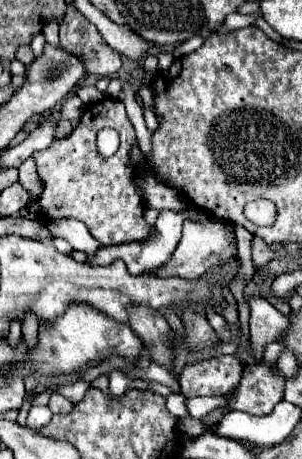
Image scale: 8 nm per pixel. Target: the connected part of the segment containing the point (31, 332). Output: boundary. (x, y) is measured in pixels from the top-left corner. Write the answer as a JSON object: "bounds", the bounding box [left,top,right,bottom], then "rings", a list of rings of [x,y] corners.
{"bounds":[23,311,39,345],"rings":[[[27,311],[23,317],[23,337],[27,339],[29,345],[33,345],[35,337],[37,337],[37,329],[39,329],[39,319],[33,311]]]}

